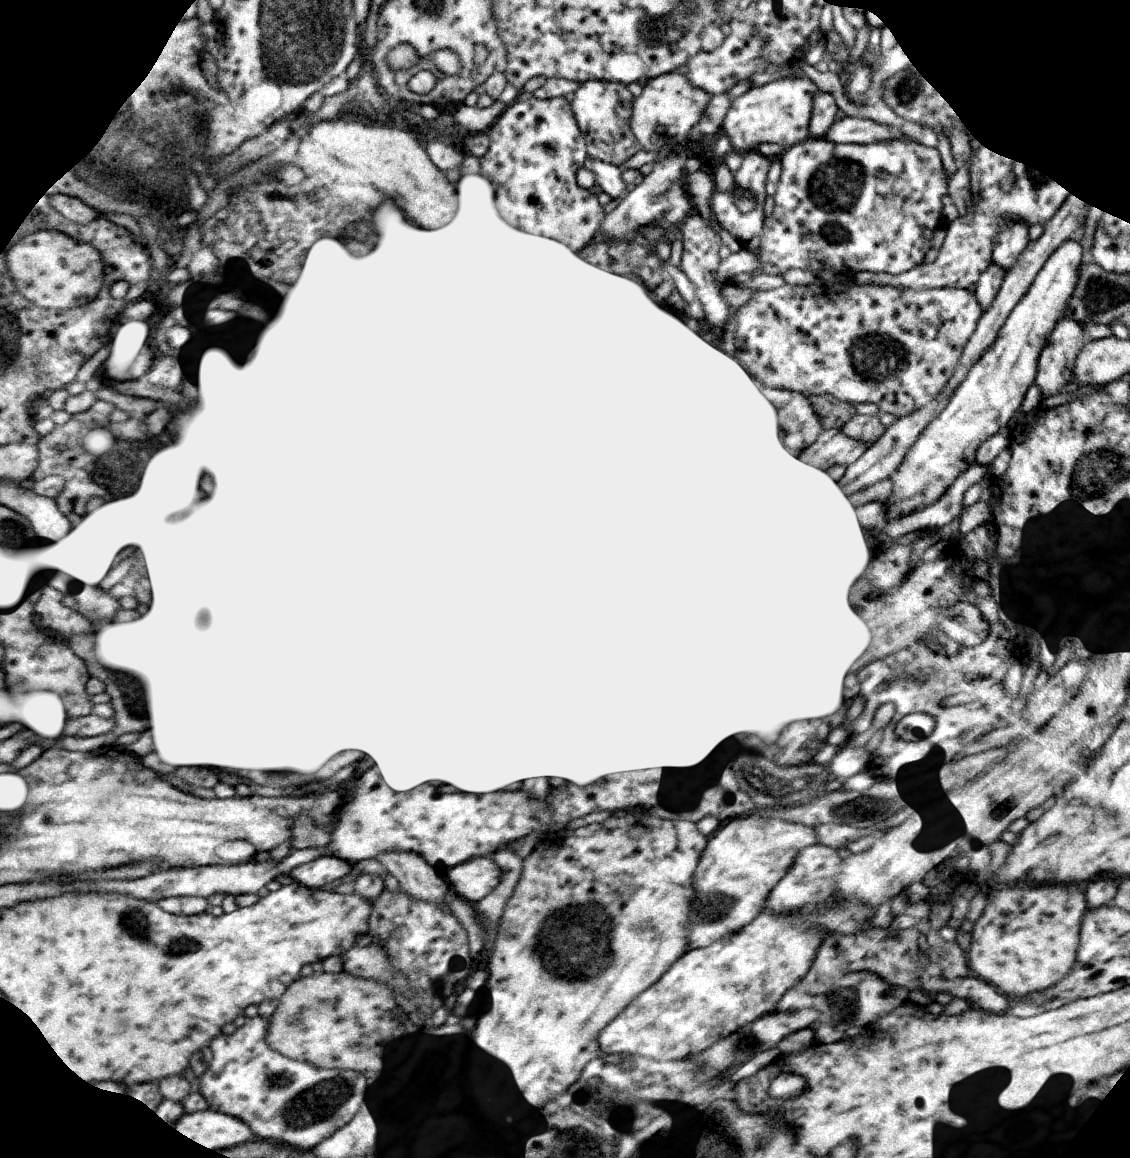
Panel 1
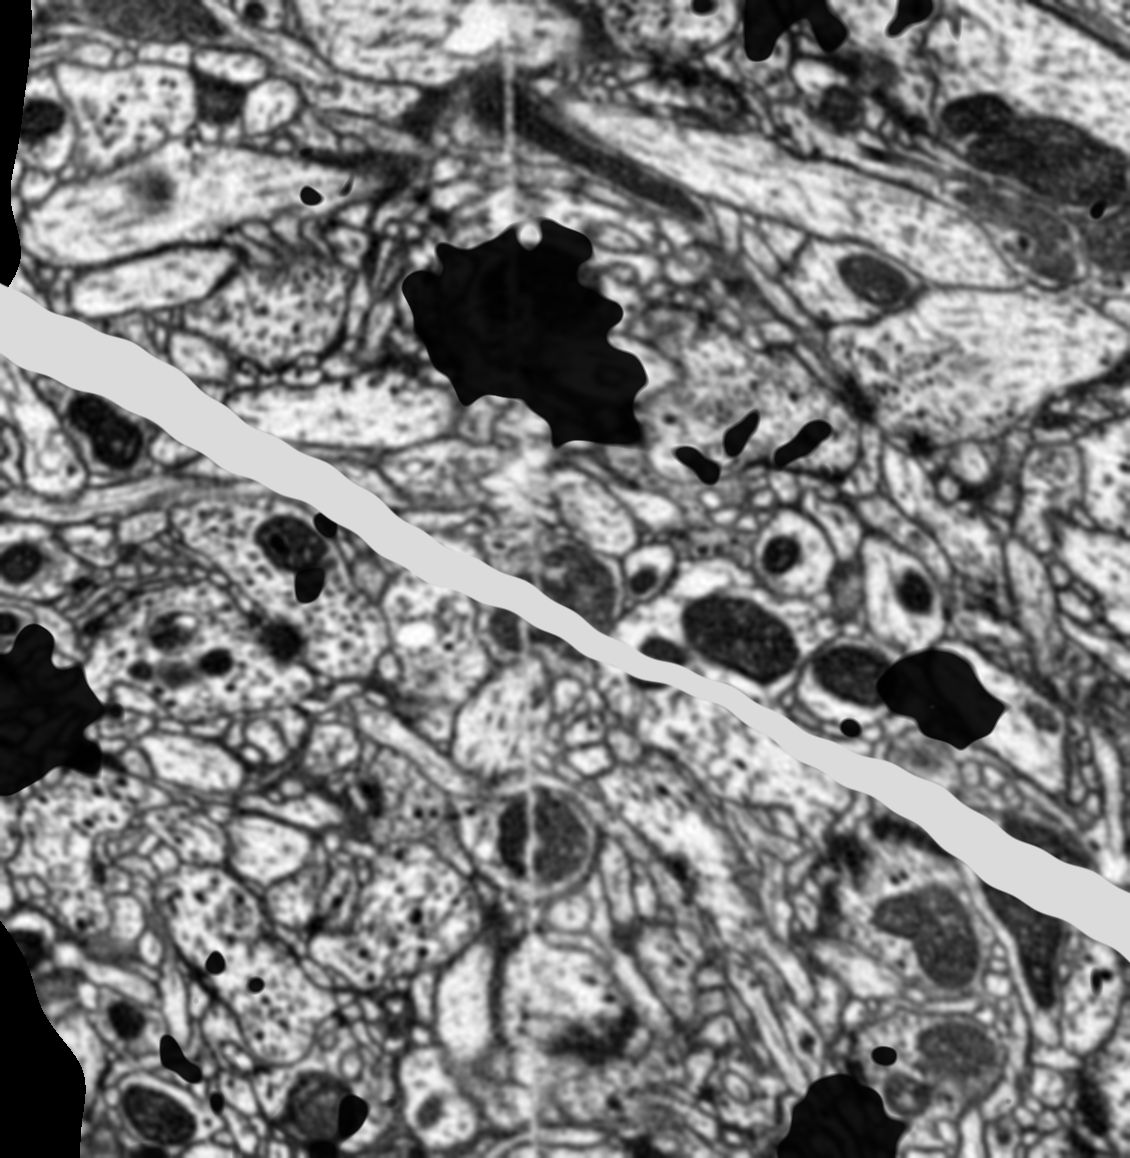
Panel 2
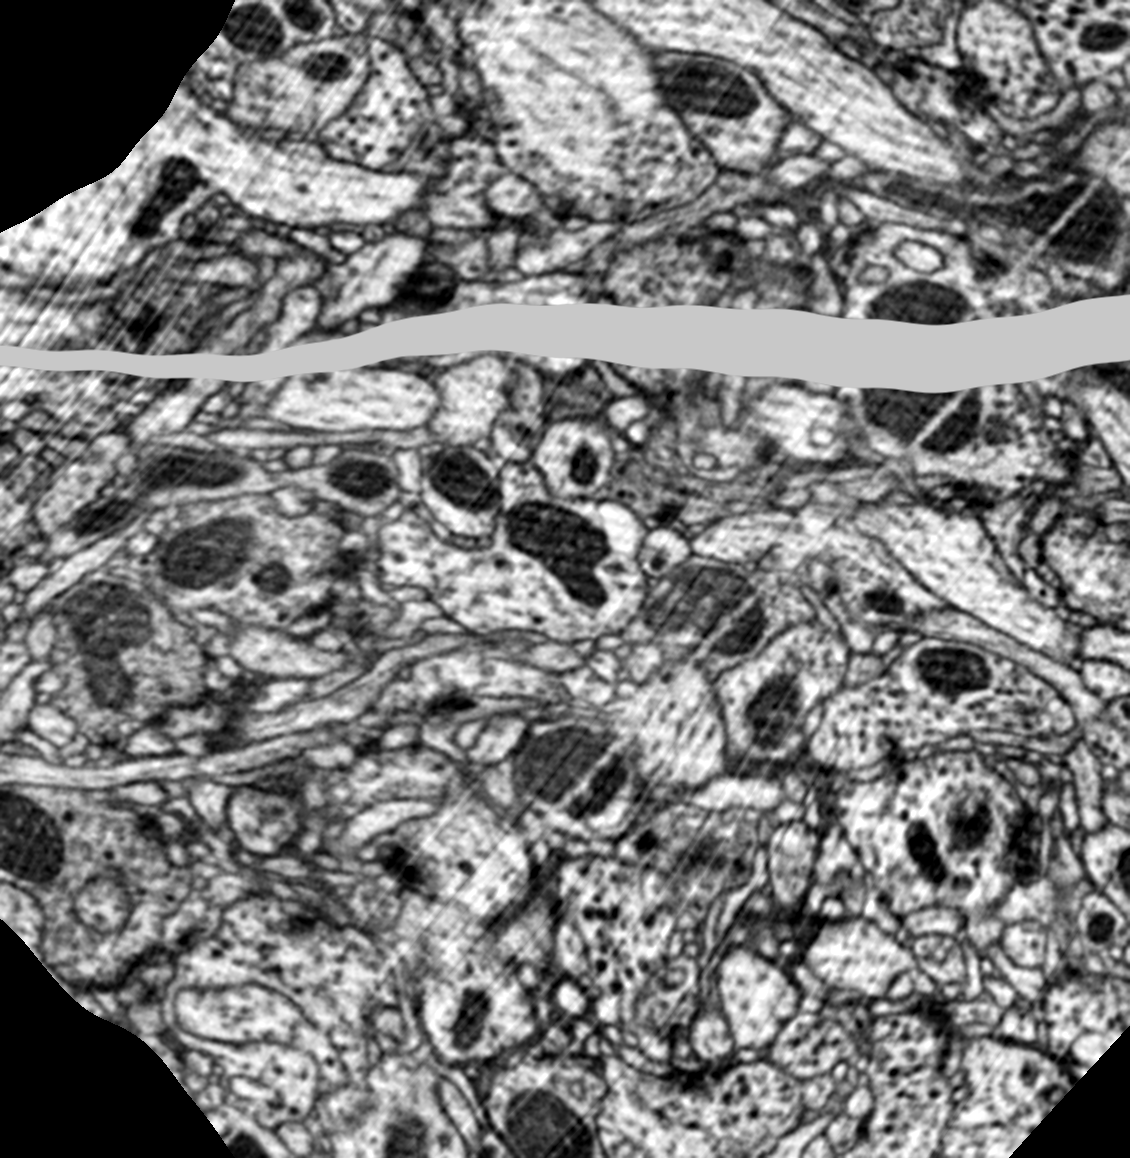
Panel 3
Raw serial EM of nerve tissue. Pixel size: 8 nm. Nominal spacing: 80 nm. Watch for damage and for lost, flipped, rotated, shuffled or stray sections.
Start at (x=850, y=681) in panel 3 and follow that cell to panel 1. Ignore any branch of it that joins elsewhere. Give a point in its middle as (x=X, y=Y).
(x=833, y=412)

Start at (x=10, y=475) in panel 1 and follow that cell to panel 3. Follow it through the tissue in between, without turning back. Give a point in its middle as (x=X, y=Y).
(x=56, y=727)

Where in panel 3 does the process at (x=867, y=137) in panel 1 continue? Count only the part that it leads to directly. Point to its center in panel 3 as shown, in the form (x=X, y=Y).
(x=949, y=922)

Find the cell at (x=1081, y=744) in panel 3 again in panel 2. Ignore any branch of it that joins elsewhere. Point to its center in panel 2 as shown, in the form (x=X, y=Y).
(x=142, y=527)

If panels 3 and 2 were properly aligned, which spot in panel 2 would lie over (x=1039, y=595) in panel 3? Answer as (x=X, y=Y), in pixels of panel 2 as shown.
(x=296, y=384)

